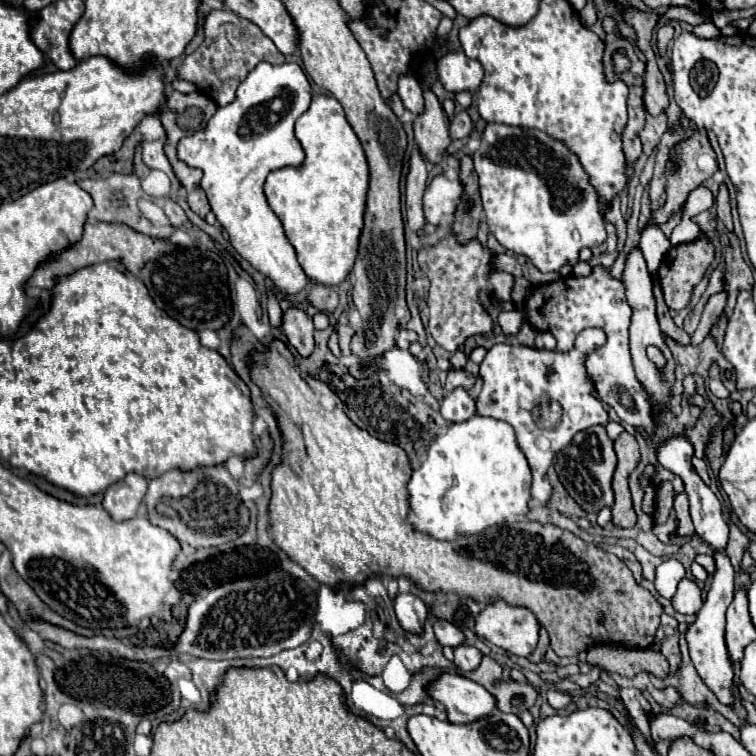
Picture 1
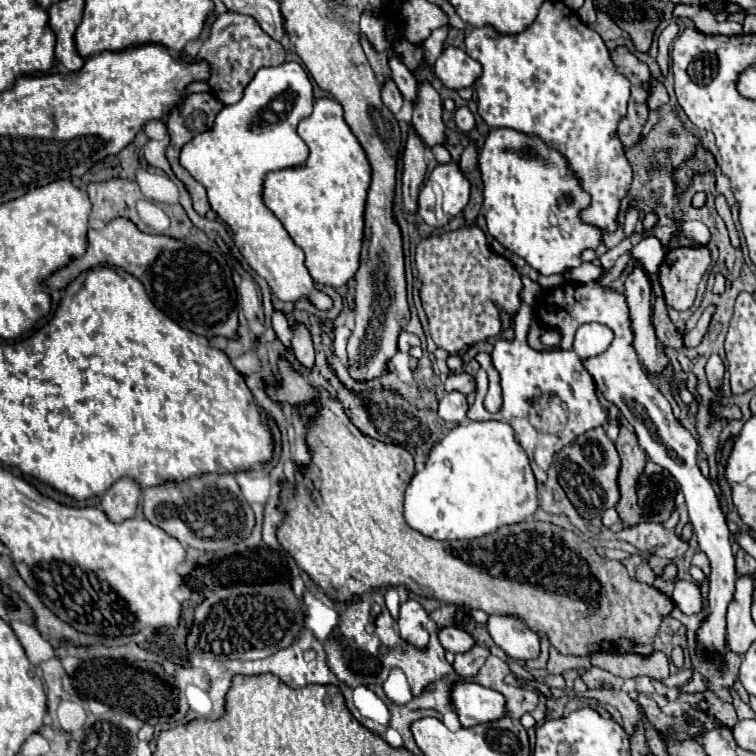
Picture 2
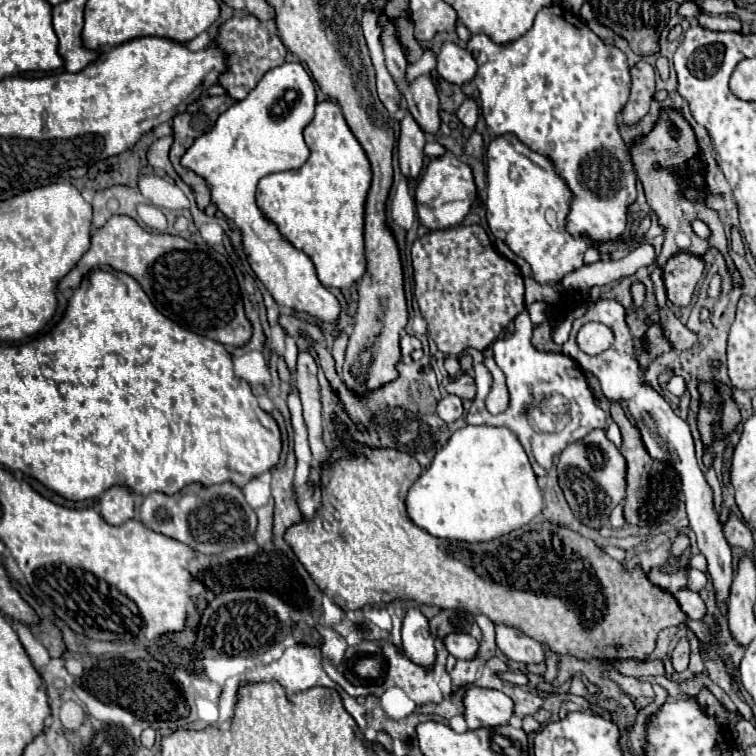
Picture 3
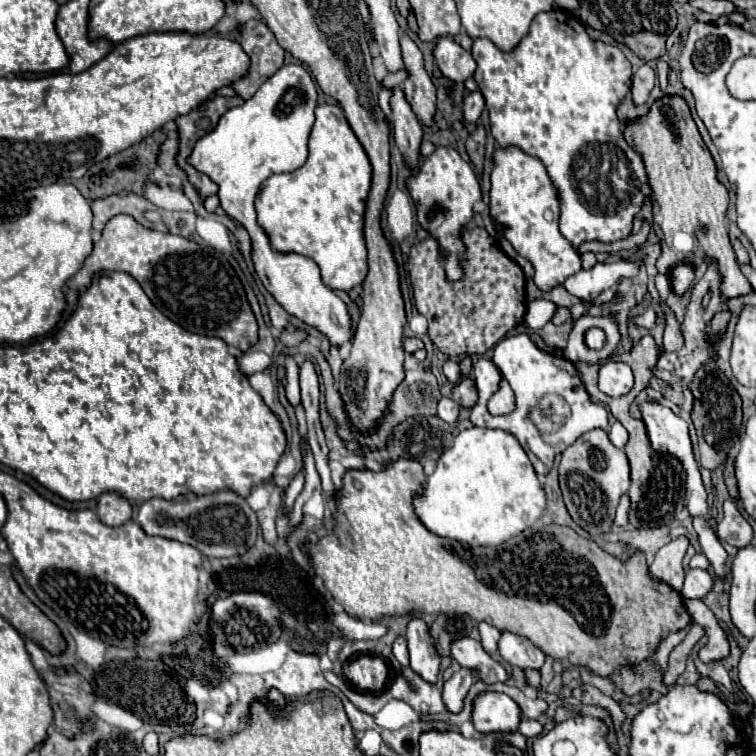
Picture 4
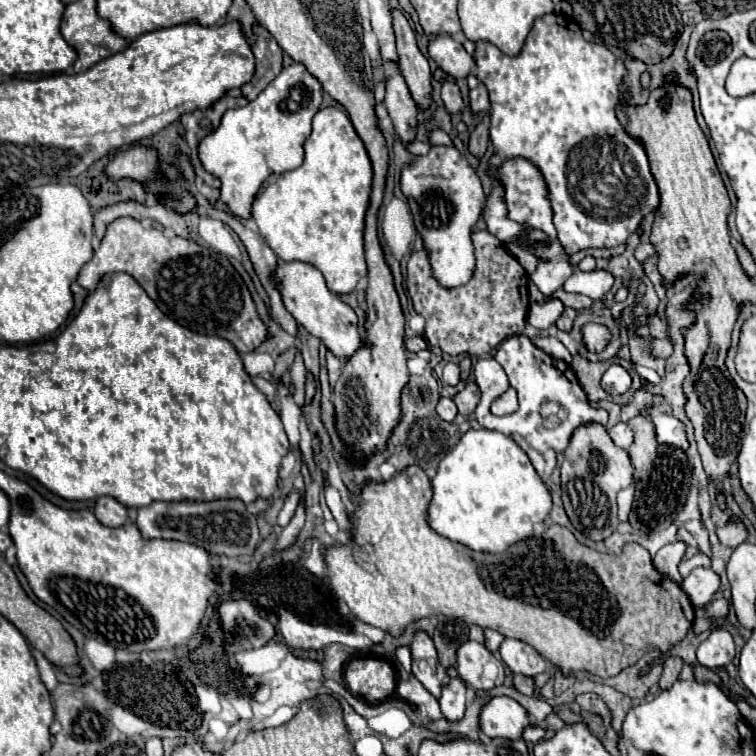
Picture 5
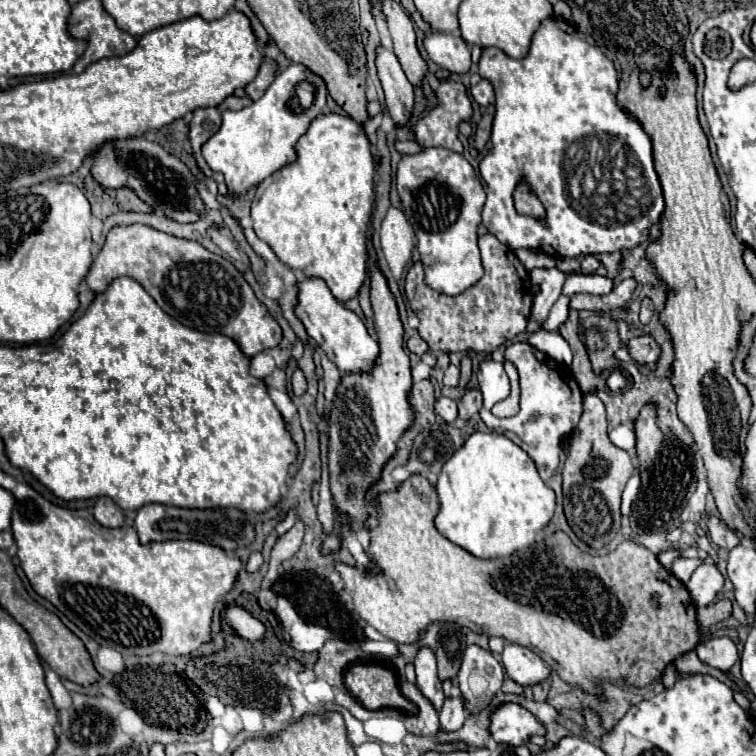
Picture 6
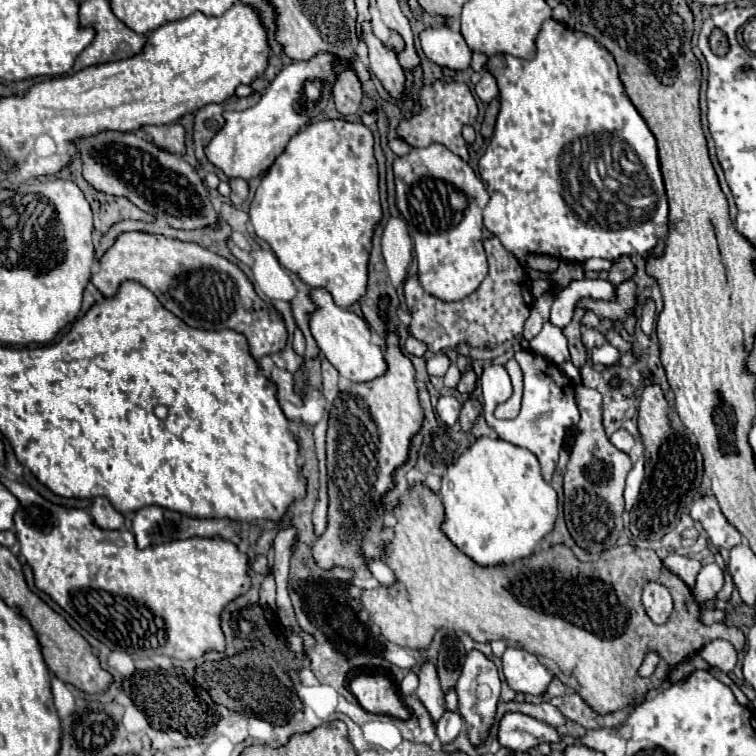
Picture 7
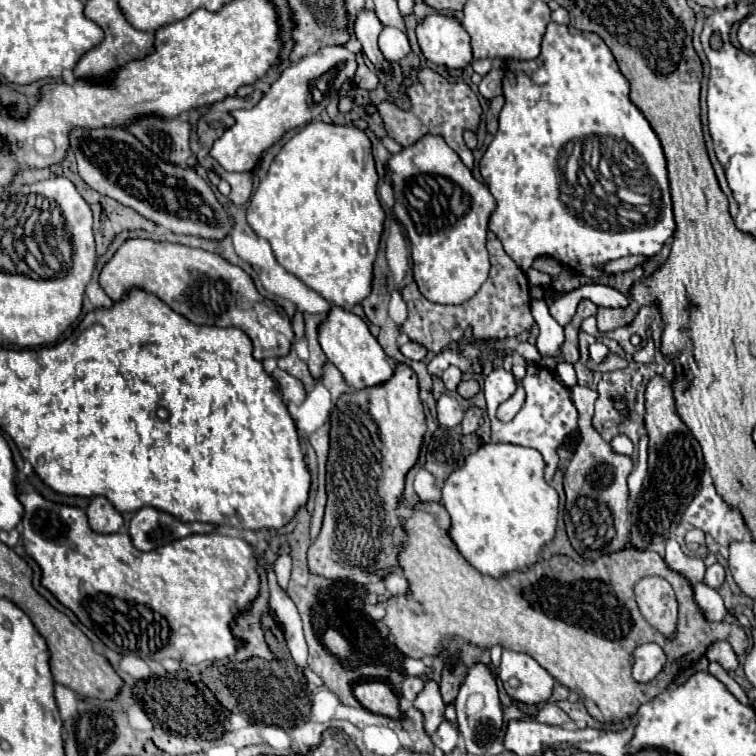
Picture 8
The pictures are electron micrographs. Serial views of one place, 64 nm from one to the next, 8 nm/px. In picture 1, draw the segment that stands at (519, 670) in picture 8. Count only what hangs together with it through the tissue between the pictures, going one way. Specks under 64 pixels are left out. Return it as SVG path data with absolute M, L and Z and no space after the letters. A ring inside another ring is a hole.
M498 600L476 616L474 632L514 656L530 656L538 644L538 622L526 608Z

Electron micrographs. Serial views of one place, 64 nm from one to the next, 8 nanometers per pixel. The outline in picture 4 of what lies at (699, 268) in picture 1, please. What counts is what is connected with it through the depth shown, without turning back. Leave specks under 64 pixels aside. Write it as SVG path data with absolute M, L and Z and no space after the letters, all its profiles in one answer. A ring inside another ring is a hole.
M678 264L676 268L672 268L672 288L678 294L684 294L694 278L694 268L688 264Z

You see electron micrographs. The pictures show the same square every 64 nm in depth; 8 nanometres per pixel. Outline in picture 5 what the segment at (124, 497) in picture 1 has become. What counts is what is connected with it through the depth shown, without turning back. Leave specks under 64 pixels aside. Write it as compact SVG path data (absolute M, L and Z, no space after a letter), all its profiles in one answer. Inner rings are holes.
M100 496L96 500L94 514L104 526L110 526L110 528L118 528L128 520L126 508L120 502L116 502L112 496Z

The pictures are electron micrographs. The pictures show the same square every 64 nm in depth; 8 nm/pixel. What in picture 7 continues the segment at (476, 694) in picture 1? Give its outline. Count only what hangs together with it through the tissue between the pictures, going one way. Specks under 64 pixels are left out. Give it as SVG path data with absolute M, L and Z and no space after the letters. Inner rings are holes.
M506 714L500 720L498 740L504 748L516 750L516 752L528 752L530 748L536 748L542 742L560 742L562 736L556 728L538 722L526 714Z

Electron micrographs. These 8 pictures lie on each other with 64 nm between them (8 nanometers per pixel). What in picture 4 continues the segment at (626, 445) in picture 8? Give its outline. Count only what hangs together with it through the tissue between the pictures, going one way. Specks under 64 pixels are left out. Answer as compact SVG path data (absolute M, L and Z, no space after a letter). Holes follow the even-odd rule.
M620 422L612 424L612 428L610 428L608 436L610 436L612 444L614 444L614 446L618 446L618 448L624 448L624 446L626 446L626 442L628 442L628 432L626 432L626 428L624 428Z

